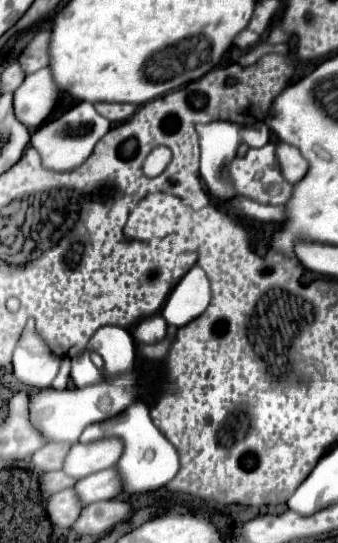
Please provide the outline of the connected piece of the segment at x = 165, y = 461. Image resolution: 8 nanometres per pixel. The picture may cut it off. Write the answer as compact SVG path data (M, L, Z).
M140 400L138 404L132 404L122 416L120 416L120 430L102 430L106 428L110 422L106 424L96 424L96 430L100 430L100 436L118 436L122 442L124 442L124 454L122 454L122 460L118 462L118 472L124 480L124 490L126 492L148 492L148 490L158 490L158 488L164 488L168 482L174 480L174 476L178 474L180 470L180 460L178 460L178 452L176 448L162 436L162 432L158 432L158 428L152 424L152 418L150 418L150 412L148 412L148 406Z

